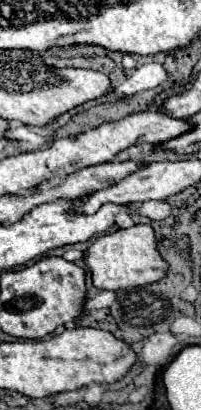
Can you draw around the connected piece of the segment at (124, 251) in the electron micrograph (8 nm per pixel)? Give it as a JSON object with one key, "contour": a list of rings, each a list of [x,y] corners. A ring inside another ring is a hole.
{"contour":[[[133,225],[129,229],[117,229],[113,233],[105,233],[95,239],[95,243],[87,249],[83,263],[91,271],[93,285],[97,289],[121,291],[133,289],[147,283],[155,283],[163,279],[167,273],[167,263],[157,251],[157,239],[151,225]]]}

